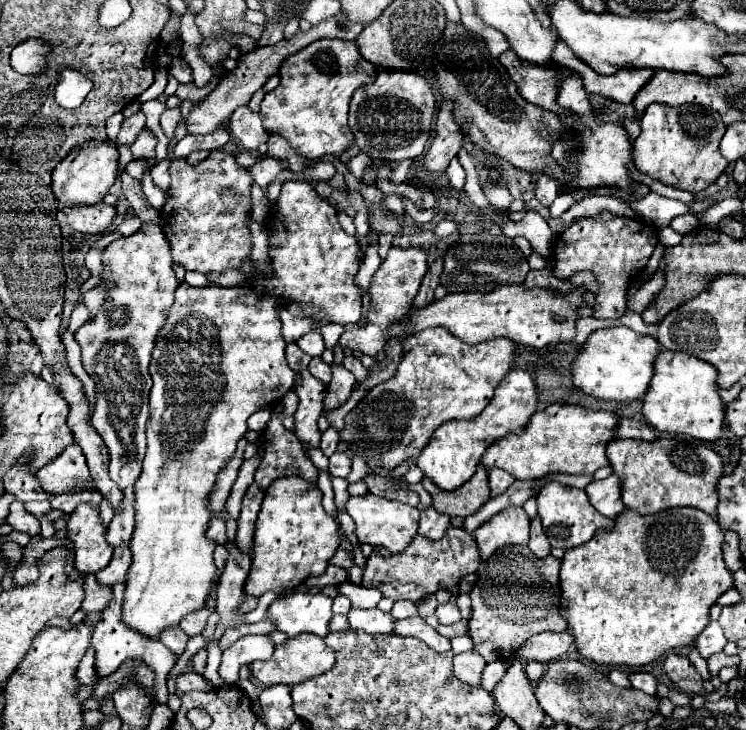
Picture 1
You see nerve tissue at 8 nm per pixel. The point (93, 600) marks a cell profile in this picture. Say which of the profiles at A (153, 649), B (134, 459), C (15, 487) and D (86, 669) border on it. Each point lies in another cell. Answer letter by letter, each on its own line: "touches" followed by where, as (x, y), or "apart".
A: touches (110, 599)
B: touches (101, 583)
C: apart
D: apart

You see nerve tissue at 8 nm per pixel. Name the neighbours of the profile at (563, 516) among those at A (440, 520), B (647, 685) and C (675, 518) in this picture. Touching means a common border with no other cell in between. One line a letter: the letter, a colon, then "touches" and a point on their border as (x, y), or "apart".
A: apart
B: apart
C: touches (593, 536)

